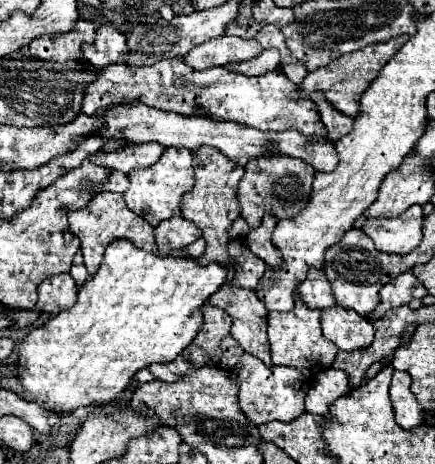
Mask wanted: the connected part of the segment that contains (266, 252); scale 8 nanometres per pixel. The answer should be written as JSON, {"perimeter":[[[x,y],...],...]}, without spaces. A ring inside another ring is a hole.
{"perimeter":[[[266,214],[262,218],[262,224],[256,230],[250,230],[250,234],[246,236],[248,248],[270,266],[278,266],[278,262],[282,260],[282,258],[278,258],[278,250],[274,250],[274,244],[270,240],[274,226],[276,226],[276,216]]]}

